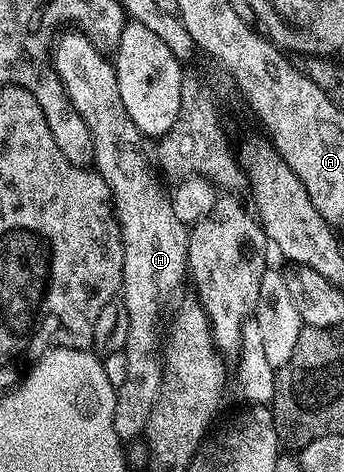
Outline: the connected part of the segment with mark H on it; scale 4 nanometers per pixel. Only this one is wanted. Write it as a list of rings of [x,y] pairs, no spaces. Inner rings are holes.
[[[67,28],[54,39],[51,63],[73,108],[81,120],[89,124],[95,148],[93,166],[111,189],[115,218],[119,221],[119,237],[123,239],[121,301],[129,312],[129,340],[122,353],[125,356],[125,372],[118,379],[115,391],[113,429],[123,443],[128,444],[146,431],[149,416],[163,387],[165,315],[168,313],[167,305],[180,297],[179,285],[189,274],[189,230],[185,223],[177,220],[171,194],[163,191],[164,183],[157,177],[148,151],[147,154],[143,151],[145,135],[139,131],[129,112],[125,112],[125,104],[121,104],[112,59],[97,49],[80,30]]]

